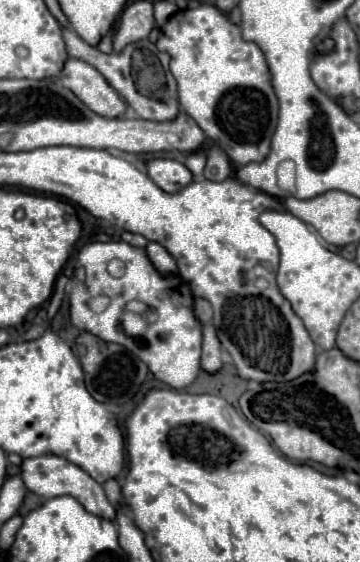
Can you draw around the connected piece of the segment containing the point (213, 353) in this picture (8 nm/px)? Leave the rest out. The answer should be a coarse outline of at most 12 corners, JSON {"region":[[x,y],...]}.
{"region":[[203,324],[201,368],[221,368],[221,342],[213,324]]}

